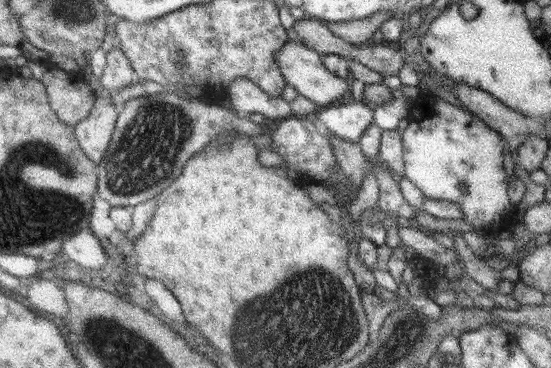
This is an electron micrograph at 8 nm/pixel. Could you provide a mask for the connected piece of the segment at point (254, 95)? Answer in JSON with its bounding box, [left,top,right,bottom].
[227,79,292,120]

